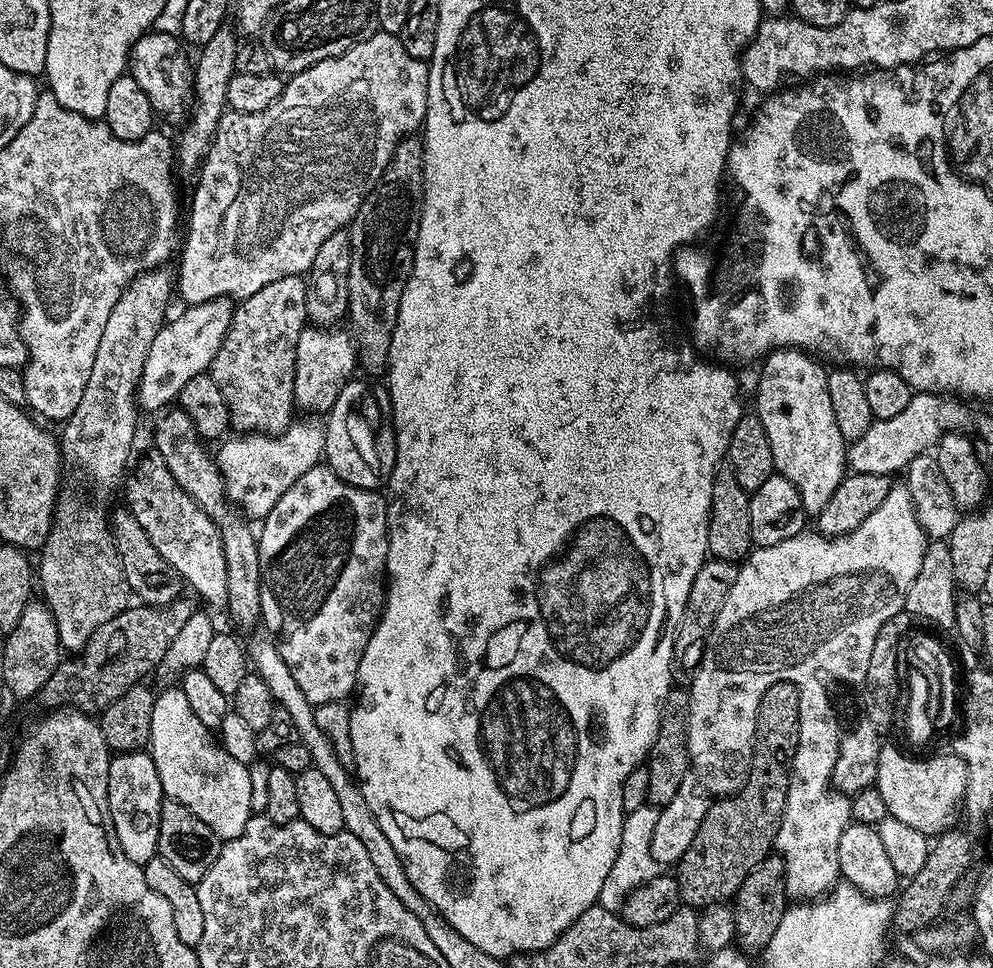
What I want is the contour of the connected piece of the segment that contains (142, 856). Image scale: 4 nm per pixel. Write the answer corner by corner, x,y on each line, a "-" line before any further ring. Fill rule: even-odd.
144,750
117,752
108,762
108,809
122,854
130,862
143,866
158,854
158,826
165,799
158,770

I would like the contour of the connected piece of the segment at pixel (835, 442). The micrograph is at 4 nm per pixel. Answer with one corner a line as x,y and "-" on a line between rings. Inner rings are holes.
776,347
763,357
760,381
756,384
754,414
760,419
762,426
766,426
766,438
770,438
770,450
776,463
775,471
785,476
800,491
800,503
805,509
819,510
842,479
842,437
838,422
834,422
825,369
820,369
808,356
811,355
799,348

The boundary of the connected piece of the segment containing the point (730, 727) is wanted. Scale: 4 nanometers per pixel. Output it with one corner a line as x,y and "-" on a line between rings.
898,482
889,487
886,498
879,503
878,510
872,514
857,529
844,536
823,538
821,535
801,534
792,536
776,546
765,548
753,547
746,559
739,565
740,573
730,586
730,594
726,594
726,602
722,602
722,610
718,610
718,618
708,636
708,644
704,647
702,662
697,666
690,680
690,710
688,711
688,758
691,771
702,782
702,786
713,797
731,796
734,791
732,772
743,773
746,768
746,758
752,754
752,739
754,738
754,722
756,711
762,702
764,692
775,684
792,684
796,688
798,698
798,734
796,735
796,750
792,753
790,765
790,779
784,794
784,802
780,814
780,829
776,835
775,851
784,859
784,878
788,882
788,894
792,898
814,898
825,893
837,883
840,876
838,866
838,838
842,830
852,820
852,802
845,793
838,791
832,785
834,762
840,753
840,736
836,732
836,724
832,721
832,687
835,684
853,684
859,686
864,683
866,670
870,667
870,654
874,650
874,638
878,638
878,630
886,626
891,616
896,616
903,609
906,590
910,590
910,582
914,582
914,574
918,574
918,566
922,566
922,554
926,547
926,533
918,524
915,511
912,508
911,496
905,485

